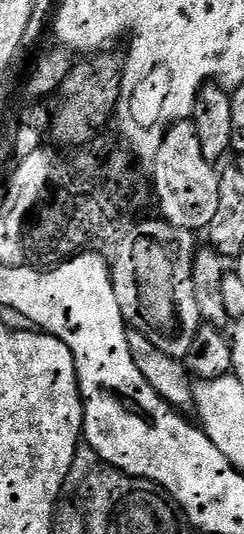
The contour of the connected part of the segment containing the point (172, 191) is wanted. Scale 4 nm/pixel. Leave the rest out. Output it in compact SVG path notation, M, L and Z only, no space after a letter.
M190 122L173 124L160 143L160 149L151 165L150 180L154 185L154 200L160 203L159 215L176 228L193 234L207 230L218 211L218 182L220 177L213 161L202 154L195 126Z

